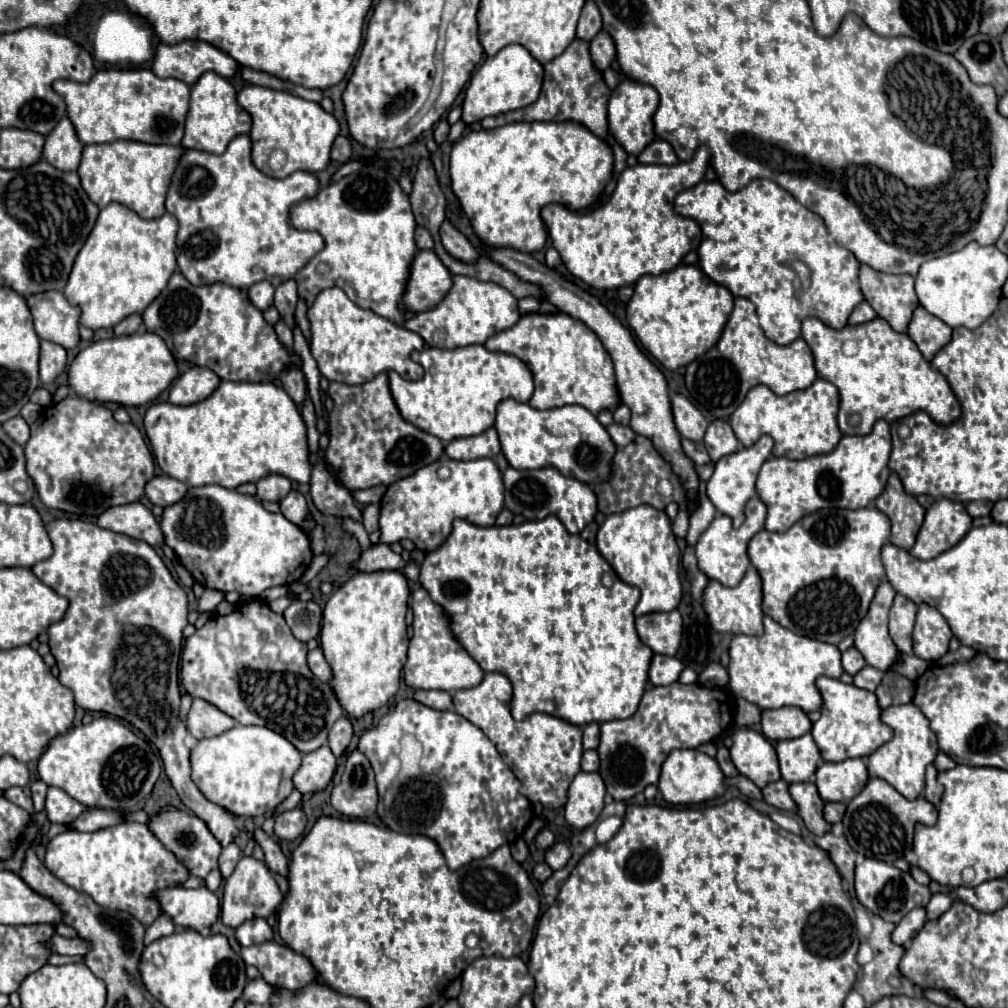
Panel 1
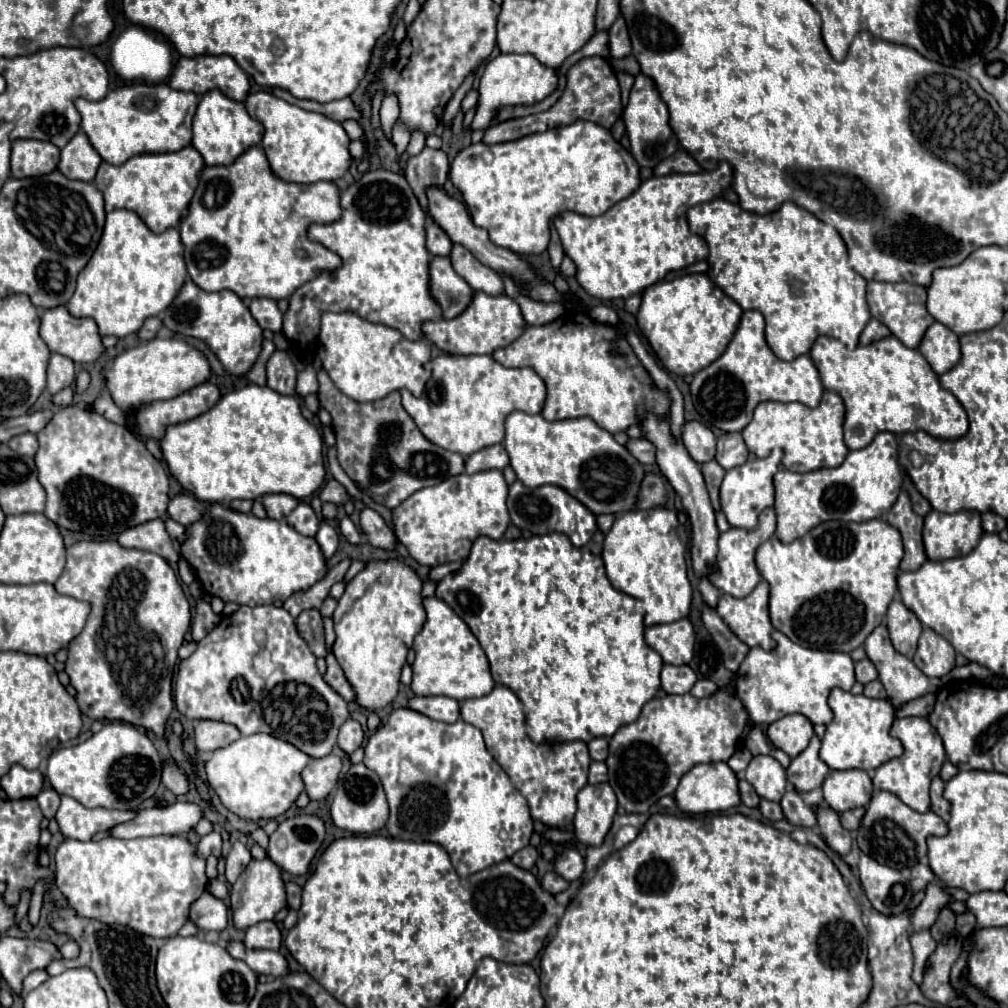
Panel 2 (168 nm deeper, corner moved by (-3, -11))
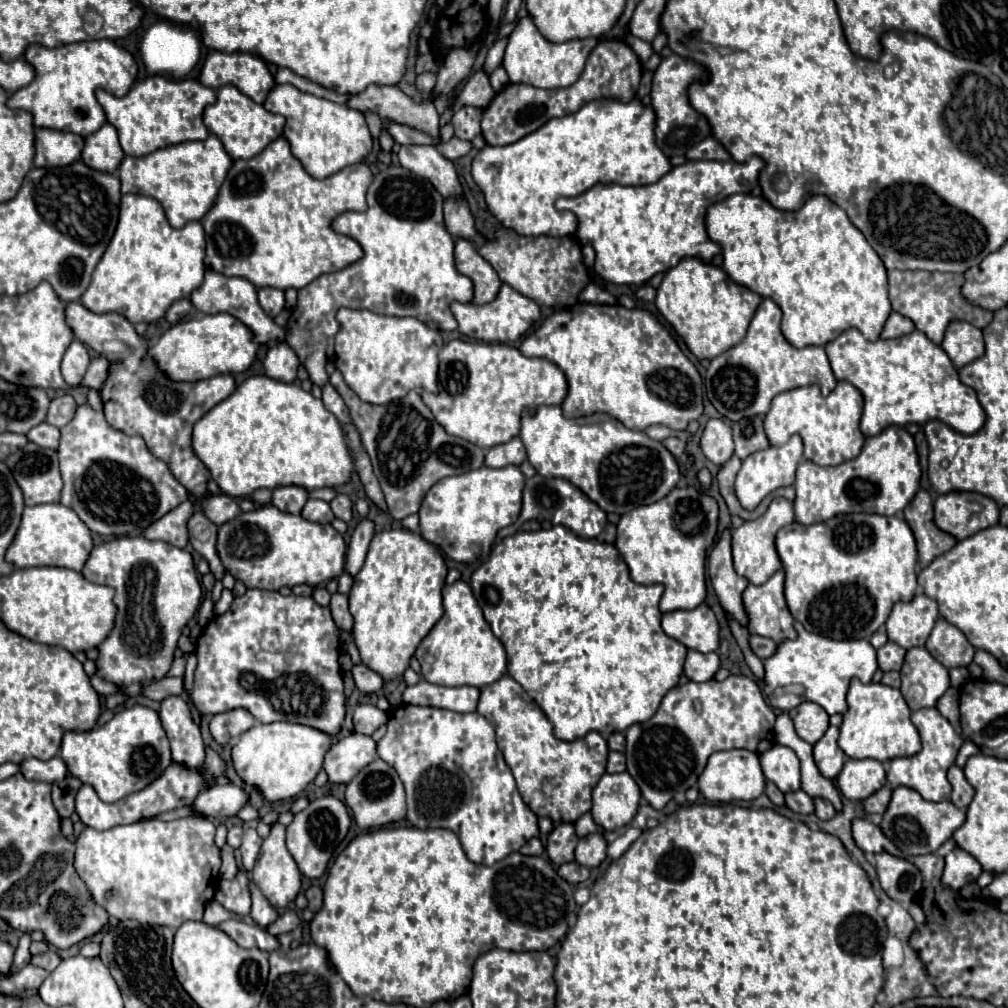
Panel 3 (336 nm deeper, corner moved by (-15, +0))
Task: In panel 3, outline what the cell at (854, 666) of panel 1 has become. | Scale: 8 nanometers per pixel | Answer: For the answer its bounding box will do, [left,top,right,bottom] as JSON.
[878,642,904,672]

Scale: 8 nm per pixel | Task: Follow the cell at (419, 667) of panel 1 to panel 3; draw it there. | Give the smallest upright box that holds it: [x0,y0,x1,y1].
[416,580,506,688]

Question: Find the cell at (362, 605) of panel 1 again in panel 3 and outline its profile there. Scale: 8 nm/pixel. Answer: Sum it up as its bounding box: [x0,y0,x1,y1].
[350,530,446,680]

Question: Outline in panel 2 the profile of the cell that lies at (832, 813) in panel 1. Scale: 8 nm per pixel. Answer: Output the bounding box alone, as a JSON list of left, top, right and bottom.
[840,807,866,831]

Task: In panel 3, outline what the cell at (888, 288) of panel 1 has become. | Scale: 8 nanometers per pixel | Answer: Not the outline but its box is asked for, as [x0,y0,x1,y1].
[888,270,992,344]

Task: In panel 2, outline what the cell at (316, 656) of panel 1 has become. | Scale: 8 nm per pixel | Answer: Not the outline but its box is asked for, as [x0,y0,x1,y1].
[324,653,356,701]

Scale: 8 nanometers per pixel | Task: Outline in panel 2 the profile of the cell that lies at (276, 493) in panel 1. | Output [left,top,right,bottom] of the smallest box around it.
[262,493,298,519]

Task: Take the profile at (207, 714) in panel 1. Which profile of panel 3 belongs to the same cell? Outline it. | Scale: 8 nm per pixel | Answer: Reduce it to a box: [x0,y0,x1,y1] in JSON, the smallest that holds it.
[210,708,256,744]

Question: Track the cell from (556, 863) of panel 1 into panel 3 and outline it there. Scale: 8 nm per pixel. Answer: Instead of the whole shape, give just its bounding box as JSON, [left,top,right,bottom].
[576,834,606,868]

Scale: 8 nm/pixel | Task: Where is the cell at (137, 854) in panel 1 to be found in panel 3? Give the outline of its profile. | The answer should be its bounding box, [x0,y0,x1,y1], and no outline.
[74,818,220,930]

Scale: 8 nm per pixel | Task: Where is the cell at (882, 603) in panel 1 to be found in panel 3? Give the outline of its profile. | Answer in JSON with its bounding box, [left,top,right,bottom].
[900,646,950,710]

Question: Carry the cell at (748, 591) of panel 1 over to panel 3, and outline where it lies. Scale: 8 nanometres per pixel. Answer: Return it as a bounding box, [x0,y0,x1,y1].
[742,570,794,642]

